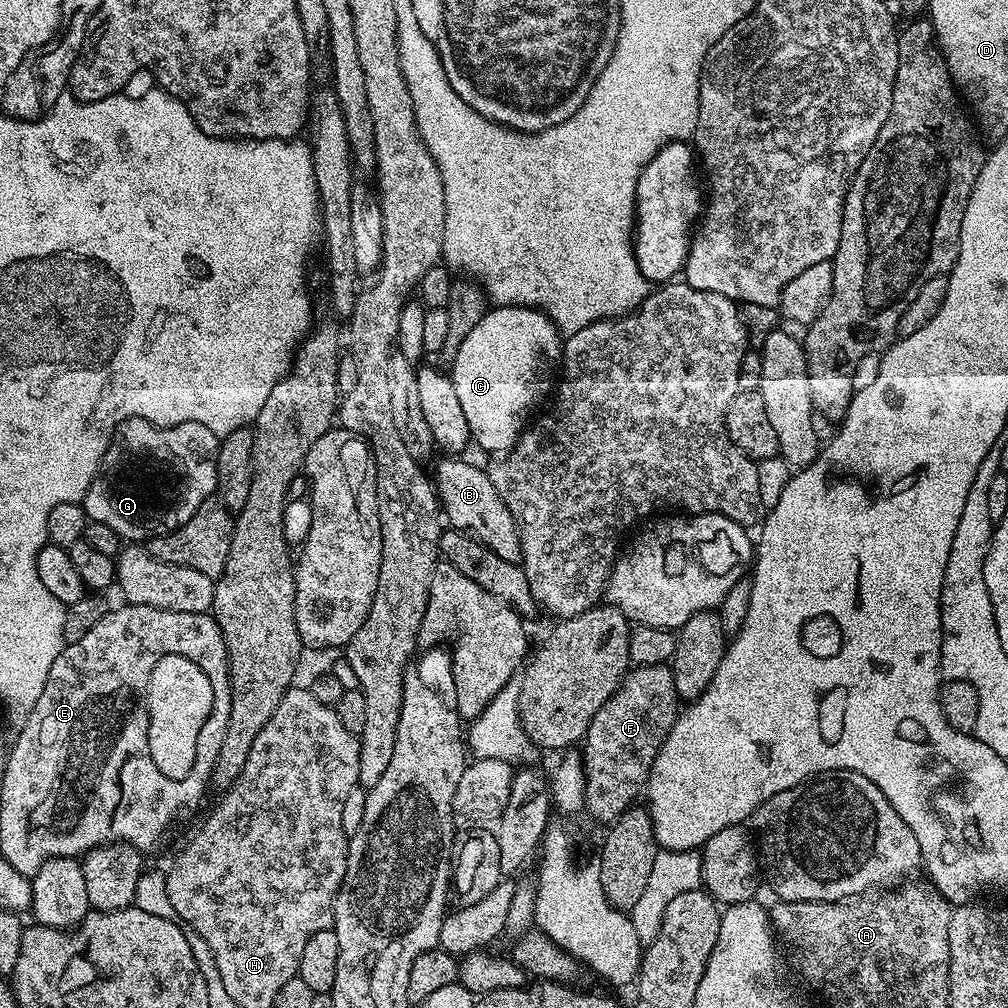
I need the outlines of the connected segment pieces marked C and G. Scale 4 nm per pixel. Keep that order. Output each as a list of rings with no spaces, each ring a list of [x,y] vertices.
[[[496,306],[484,313],[481,321],[474,326],[474,330],[466,335],[462,344],[458,348],[457,357],[450,369],[450,375],[454,382],[454,390],[458,394],[458,402],[462,402],[462,411],[466,414],[466,422],[470,426],[470,434],[472,440],[484,452],[500,452],[499,454],[507,454],[516,446],[516,441],[520,439],[520,433],[524,431],[529,423],[527,412],[543,398],[544,395],[551,393],[554,388],[554,373],[557,371],[558,365],[562,360],[562,334],[556,329],[555,324],[548,319],[545,312],[541,312],[539,308],[513,308],[511,306]]]
[[[137,416],[123,420],[106,450],[100,475],[86,490],[82,501],[84,513],[89,520],[106,522],[110,530],[128,542],[147,542],[178,530],[178,526],[187,522],[198,506],[216,492],[220,441],[221,437],[202,426],[202,422],[182,422],[172,428],[158,428]]]

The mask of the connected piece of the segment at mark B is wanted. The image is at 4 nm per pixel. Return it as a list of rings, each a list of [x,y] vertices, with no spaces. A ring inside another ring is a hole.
[[[440,458],[437,459],[436,476],[434,472],[434,487],[436,499],[440,501],[443,515],[453,529],[472,536],[478,542],[482,542],[498,558],[505,562],[520,564],[524,559],[522,554],[522,542],[520,531],[498,490],[494,490],[494,482],[490,482],[487,471],[476,464],[467,464],[464,458]]]

